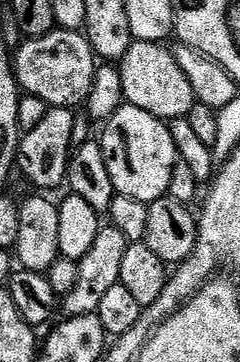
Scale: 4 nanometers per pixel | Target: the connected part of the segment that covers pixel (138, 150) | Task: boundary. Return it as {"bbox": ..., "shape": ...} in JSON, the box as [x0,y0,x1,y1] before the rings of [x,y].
{"bbox":[99,103,178,203],"shape":[[[125,103],[103,129],[104,137],[99,138],[99,143],[104,148],[106,171],[110,171],[117,194],[145,203],[165,196],[178,160],[171,128],[159,117]]]}

